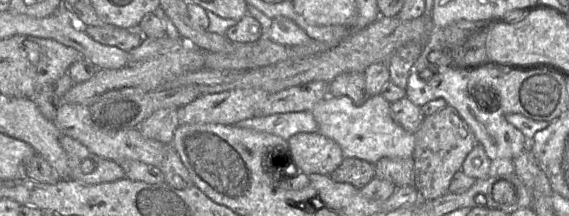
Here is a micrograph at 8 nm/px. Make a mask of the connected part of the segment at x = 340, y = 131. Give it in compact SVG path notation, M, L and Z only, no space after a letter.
M374 95L364 104L357 106L348 97L328 96L311 110L318 124L318 132L335 141L345 157L358 158L375 164L384 157L413 157L414 133L406 131L394 121L390 103L381 95Z

